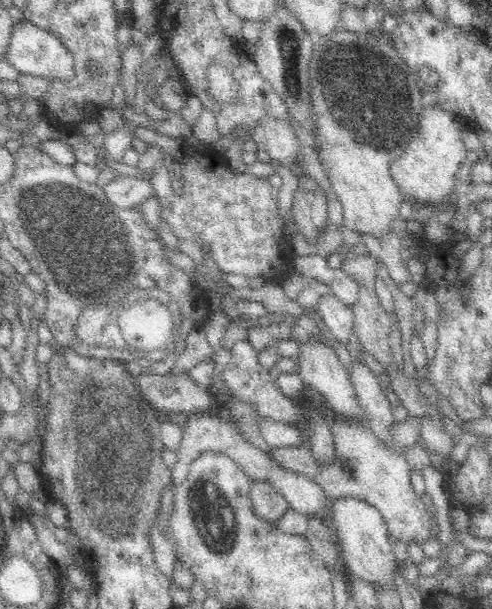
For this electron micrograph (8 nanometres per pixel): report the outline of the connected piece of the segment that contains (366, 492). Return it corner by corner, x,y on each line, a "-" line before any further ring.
337,417
332,424
331,433
333,457
325,463
316,460
307,446
272,448
269,456
283,468
314,480
328,500
354,497
371,504
382,515
389,534
398,540
406,542
414,539
420,544
426,541
433,522
427,517
421,497
412,490
411,470
405,454
384,443
360,422

